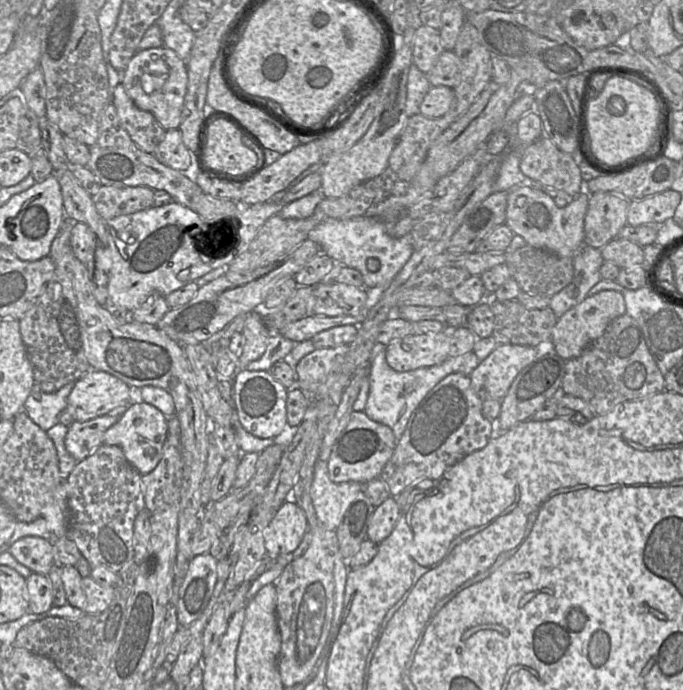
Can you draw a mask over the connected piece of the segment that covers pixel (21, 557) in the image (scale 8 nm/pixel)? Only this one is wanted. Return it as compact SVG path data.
M23 537L17 540L8 552L32 572L42 575L47 575L55 565L53 542L41 537Z

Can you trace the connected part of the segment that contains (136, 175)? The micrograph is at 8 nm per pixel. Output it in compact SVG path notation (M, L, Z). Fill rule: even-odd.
M111 102L105 108L99 126L96 143L89 146L90 159L87 168L98 178L101 185L116 187L150 187L153 190L164 190L174 202L191 207L193 196L204 193L202 189L181 171L161 163L154 154L141 150L130 138L122 125L116 108Z

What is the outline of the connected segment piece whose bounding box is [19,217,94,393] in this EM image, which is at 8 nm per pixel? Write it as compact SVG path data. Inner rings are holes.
M65 217L49 253L55 263L54 274L35 303L19 320L19 331L33 369L34 382L45 393L56 392L94 370L84 354L81 312L73 288L72 261L75 255L70 238L74 223Z

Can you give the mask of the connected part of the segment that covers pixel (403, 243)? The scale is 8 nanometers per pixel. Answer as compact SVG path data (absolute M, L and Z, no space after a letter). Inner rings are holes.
M377 217L327 219L313 228L307 238L317 243L321 252L332 258L336 264L358 270L363 276L366 290L374 287L388 287L414 252L413 238L410 233L395 237L388 232L388 224ZM369 258L380 261L381 266L378 271L368 270Z

